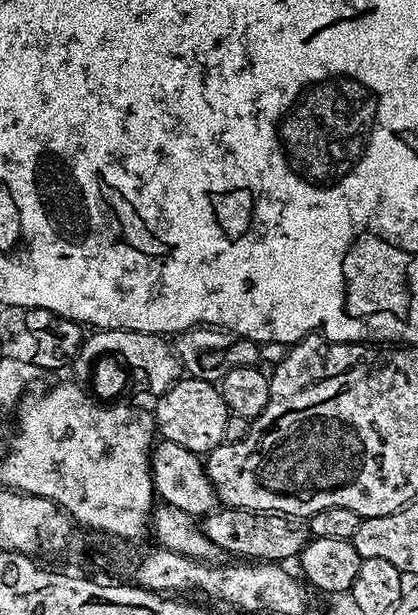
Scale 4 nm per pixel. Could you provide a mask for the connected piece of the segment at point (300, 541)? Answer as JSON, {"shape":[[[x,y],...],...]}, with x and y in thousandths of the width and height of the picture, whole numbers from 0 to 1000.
{"shape":[[[529,823],[486,839],[483,855],[493,873],[502,873],[522,893],[574,912],[670,915],[689,912],[679,909],[706,911],[742,875],[725,849],[694,847],[691,839],[665,837],[656,831],[591,831]]]}

